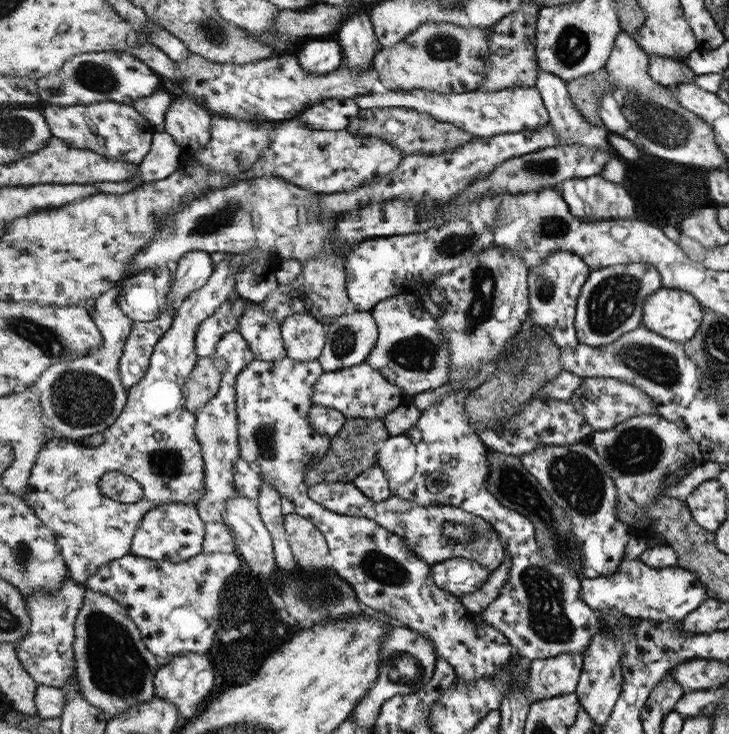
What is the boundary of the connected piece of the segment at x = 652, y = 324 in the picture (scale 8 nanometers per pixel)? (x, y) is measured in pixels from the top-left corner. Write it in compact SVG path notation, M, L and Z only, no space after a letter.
M656 290L647 298L642 310L644 327L674 342L684 344L702 328L702 306L687 291Z

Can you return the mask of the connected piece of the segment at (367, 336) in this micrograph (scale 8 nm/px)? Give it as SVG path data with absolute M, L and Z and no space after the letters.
M357 311L354 314L342 314L328 323L323 323L327 330L327 344L324 345L323 353L318 361L323 365L323 372L334 372L347 369L365 362L375 348L379 338L378 324L370 311Z

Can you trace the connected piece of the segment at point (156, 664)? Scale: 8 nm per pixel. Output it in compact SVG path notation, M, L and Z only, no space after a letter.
M88 587L86 604L76 622L77 674L84 695L110 718L120 717L133 706L157 696L155 680L163 661L147 645L143 631L116 598Z

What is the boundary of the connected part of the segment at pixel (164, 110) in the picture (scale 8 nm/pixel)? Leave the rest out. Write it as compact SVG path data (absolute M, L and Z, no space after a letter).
M159 88L151 97L136 101L134 106L152 123L155 132L163 133L167 131L167 114L175 101L170 90Z

